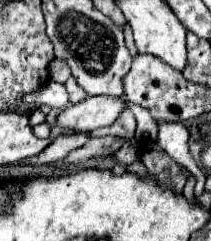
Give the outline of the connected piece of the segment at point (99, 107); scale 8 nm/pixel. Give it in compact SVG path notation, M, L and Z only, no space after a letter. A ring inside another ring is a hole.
M86 97L84 101L66 107L58 117L58 125L64 131L92 131L112 125L124 109L126 101L122 97Z

